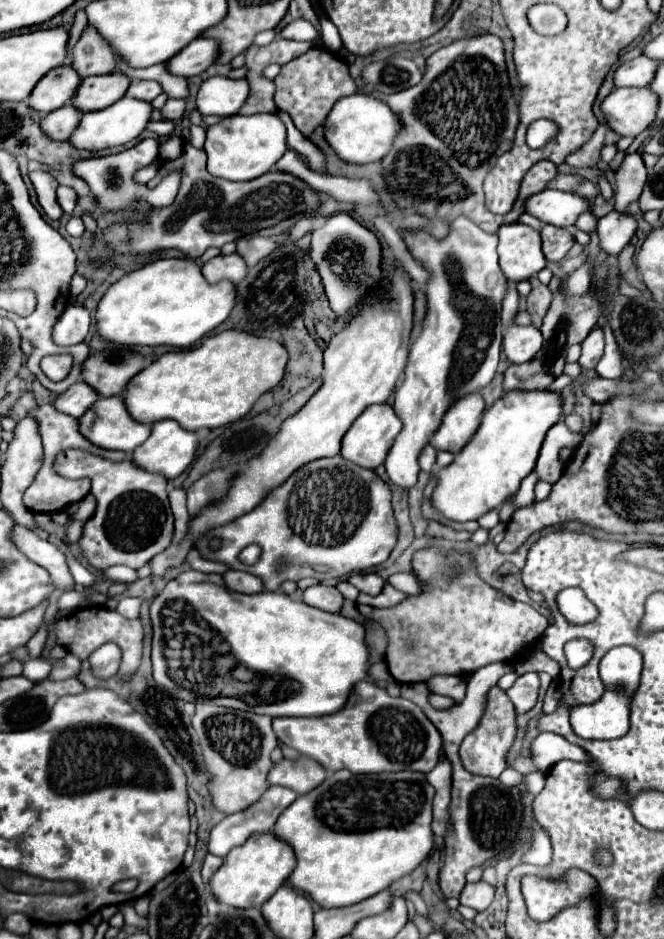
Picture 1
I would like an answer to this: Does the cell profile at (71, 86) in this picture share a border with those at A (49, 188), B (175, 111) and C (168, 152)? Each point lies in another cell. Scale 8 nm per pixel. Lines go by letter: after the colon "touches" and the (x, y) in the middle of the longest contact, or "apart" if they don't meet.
A: apart
B: apart
C: apart

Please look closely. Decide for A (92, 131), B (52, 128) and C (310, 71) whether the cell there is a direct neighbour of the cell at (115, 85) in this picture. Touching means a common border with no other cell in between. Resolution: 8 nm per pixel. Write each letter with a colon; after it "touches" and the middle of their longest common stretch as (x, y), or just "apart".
A: touches (105, 107)
B: touches (76, 107)
C: apart

